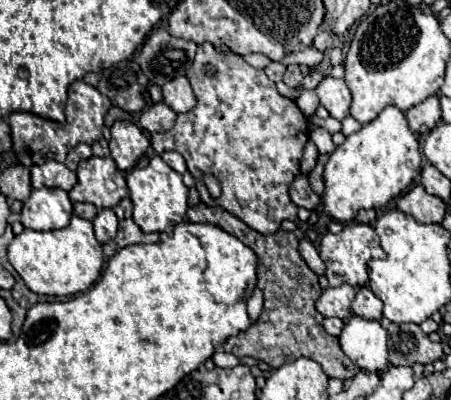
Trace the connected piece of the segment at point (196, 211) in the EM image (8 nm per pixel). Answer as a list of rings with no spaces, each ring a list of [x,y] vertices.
[[[200,203],[198,207],[188,209],[188,221],[190,223],[210,223],[220,227],[222,231],[238,237],[246,247],[254,249],[258,255],[258,289],[264,293],[264,307],[254,325],[250,325],[246,331],[230,337],[224,343],[224,351],[244,357],[250,355],[254,359],[260,359],[268,363],[272,369],[278,369],[284,363],[292,363],[300,357],[308,357],[316,361],[328,377],[336,379],[352,379],[360,367],[356,367],[348,357],[344,357],[344,351],[340,349],[338,337],[332,337],[324,331],[322,335],[322,315],[316,311],[316,295],[320,295],[320,283],[318,275],[306,265],[298,251],[298,243],[302,239],[300,229],[296,231],[276,231],[272,235],[262,235],[248,225],[244,225],[240,219],[230,215],[224,209],[208,207]]]

